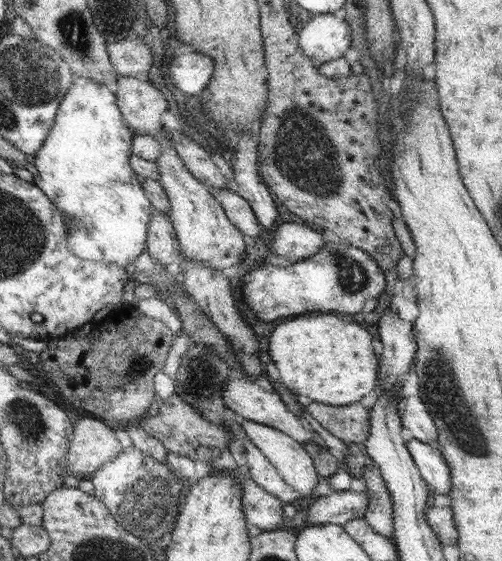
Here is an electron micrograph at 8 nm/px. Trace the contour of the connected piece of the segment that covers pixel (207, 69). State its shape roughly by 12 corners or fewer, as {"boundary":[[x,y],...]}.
{"boundary":[[181,43],[168,66],[174,86],[200,97],[215,61]]}

